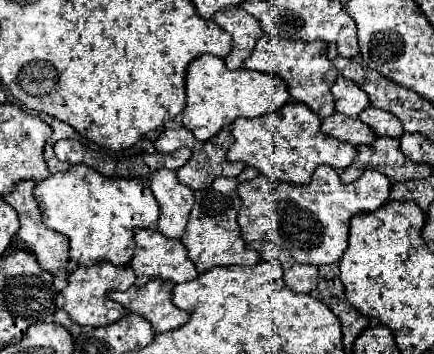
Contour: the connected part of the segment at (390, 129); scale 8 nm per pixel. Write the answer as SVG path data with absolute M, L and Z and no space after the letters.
M369 105L369 107L359 115L359 119L361 119L365 125L369 125L371 129L375 129L377 135L387 135L387 137L401 137L401 135L403 135L403 125L401 125L401 121L399 121L395 115L391 115L389 111L381 111L381 109Z

